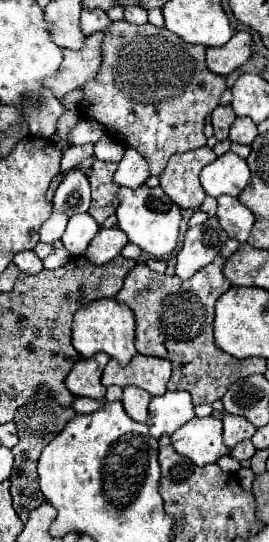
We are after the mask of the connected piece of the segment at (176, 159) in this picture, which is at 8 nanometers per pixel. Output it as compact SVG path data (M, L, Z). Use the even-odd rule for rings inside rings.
M210 147L172 155L160 175L162 191L166 191L166 195L174 199L180 209L200 209L206 193L198 181L198 175L214 159L216 155Z

